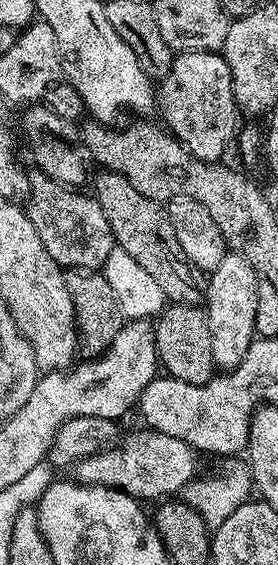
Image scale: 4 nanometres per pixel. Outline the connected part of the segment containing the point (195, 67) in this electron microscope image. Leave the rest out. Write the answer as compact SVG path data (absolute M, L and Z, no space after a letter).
M219 52L178 53L158 85L157 112L163 115L166 131L191 155L207 164L222 161L223 151L235 132L237 117L231 75L225 58Z

